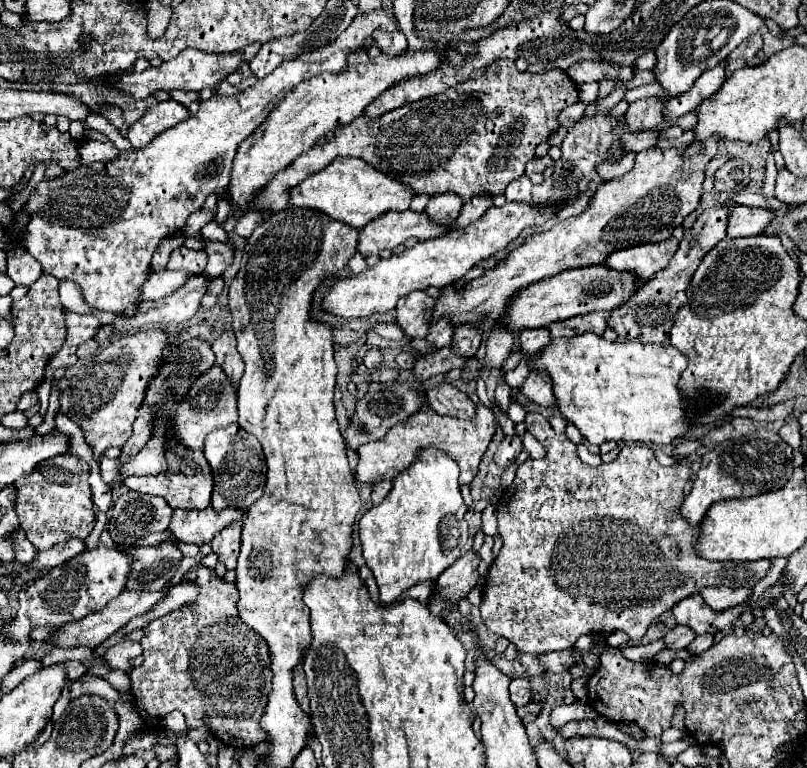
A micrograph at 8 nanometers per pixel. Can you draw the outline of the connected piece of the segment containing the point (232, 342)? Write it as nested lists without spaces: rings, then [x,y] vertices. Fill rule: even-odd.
[[[225,331],[215,343],[213,343],[213,353],[215,353],[215,365],[219,365],[223,369],[223,373],[227,373],[231,387],[237,389],[237,381],[243,375],[243,359],[239,357],[237,349],[237,339],[233,335],[233,331]]]

